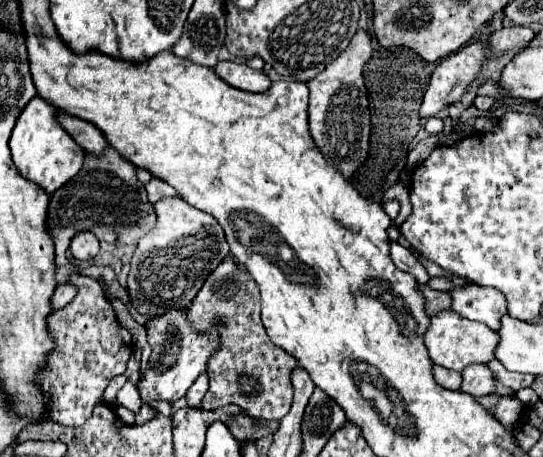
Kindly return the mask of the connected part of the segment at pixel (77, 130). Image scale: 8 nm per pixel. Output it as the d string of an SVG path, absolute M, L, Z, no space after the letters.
M57 110L57 122L61 124L61 128L83 148L89 150L93 154L101 154L101 150L107 146L105 136L97 130L97 126L93 126L91 122L85 122L81 118L69 116L63 110Z

